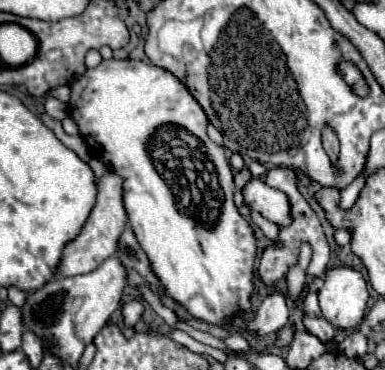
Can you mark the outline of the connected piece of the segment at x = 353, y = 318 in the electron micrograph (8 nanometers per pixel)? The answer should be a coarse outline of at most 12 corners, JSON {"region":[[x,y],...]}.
{"region":[[350,267],[326,273],[318,291],[322,317],[336,329],[356,329],[368,287]]}

